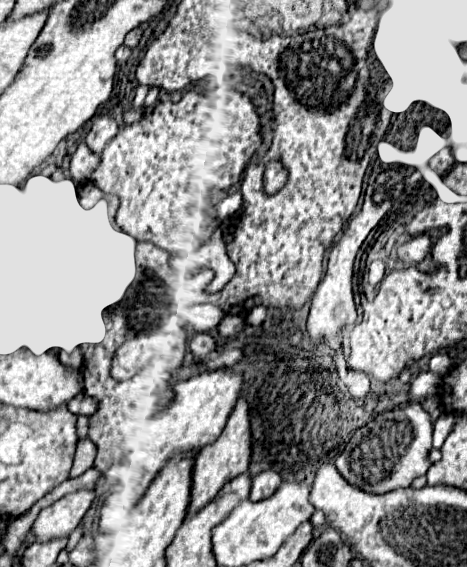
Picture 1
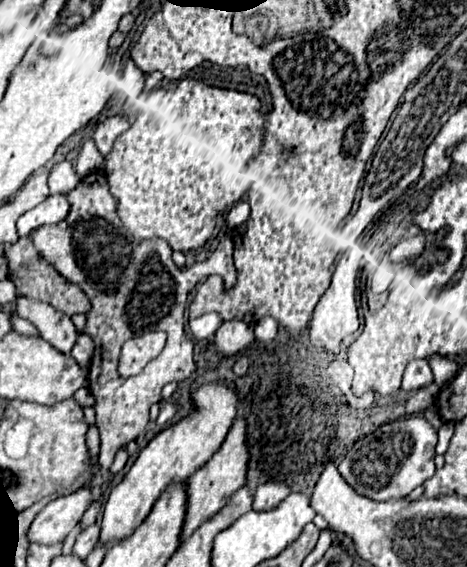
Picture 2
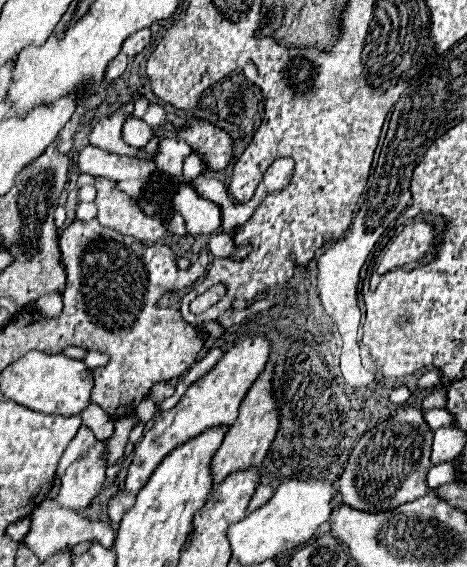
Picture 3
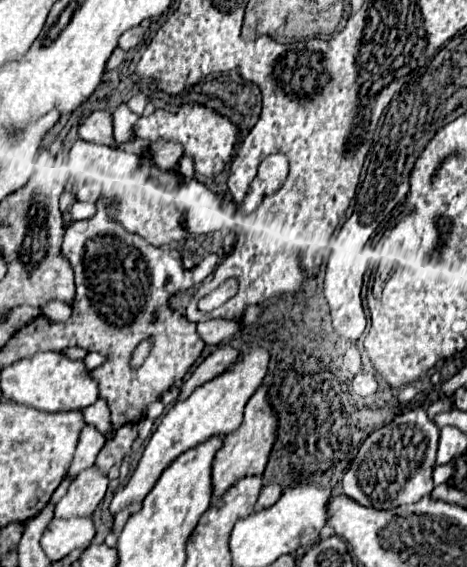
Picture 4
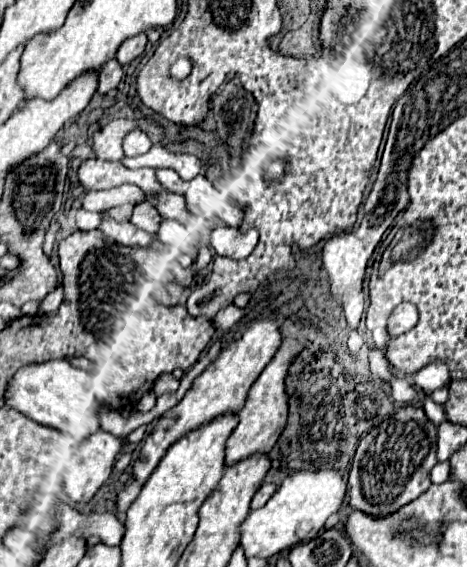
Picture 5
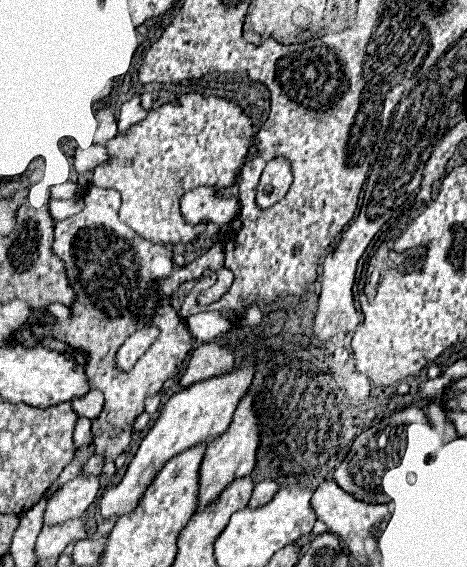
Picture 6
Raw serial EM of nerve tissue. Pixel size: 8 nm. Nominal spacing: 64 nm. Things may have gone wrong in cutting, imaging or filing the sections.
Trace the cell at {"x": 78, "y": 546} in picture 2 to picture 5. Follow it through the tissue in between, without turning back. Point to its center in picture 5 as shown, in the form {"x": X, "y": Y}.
{"x": 103, "y": 561}

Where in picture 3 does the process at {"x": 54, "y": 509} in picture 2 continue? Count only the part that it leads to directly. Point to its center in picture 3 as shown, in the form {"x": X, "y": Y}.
{"x": 83, "y": 479}

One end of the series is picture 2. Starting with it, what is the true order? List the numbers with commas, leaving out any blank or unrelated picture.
2, 1, 6, 4, 3, 5

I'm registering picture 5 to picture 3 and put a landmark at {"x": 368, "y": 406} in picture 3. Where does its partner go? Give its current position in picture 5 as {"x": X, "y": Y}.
{"x": 372, "y": 400}

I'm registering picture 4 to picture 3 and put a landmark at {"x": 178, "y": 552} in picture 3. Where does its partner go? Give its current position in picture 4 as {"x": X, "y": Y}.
{"x": 184, "y": 554}

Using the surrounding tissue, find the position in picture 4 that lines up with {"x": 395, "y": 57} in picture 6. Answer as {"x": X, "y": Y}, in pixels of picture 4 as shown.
{"x": 389, "y": 55}

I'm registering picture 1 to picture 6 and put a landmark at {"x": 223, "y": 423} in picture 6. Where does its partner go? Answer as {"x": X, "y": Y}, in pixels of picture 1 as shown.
{"x": 224, "y": 417}

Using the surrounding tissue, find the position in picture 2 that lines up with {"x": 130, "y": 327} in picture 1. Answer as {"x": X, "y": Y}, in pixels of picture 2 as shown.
{"x": 136, "y": 324}

